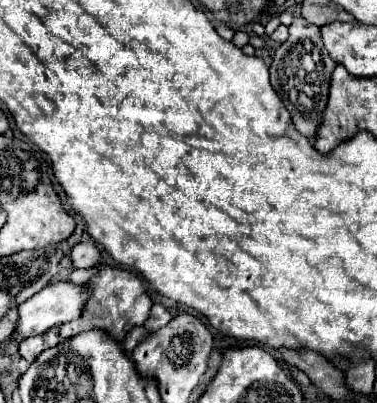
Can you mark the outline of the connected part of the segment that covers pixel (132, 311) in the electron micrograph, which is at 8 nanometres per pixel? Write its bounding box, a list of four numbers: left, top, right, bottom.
[61,265,151,341]

